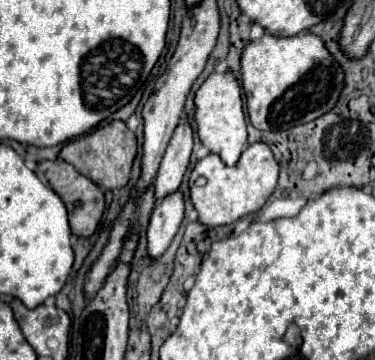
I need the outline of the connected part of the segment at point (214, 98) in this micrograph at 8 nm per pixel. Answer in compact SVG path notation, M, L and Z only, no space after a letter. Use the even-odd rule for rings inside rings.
M230 71L226 73L214 73L210 75L202 87L194 95L196 105L196 125L198 125L198 137L204 147L208 147L210 153L216 153L226 165L234 165L244 147L246 147L246 117L242 109L242 91L238 81L232 77Z

